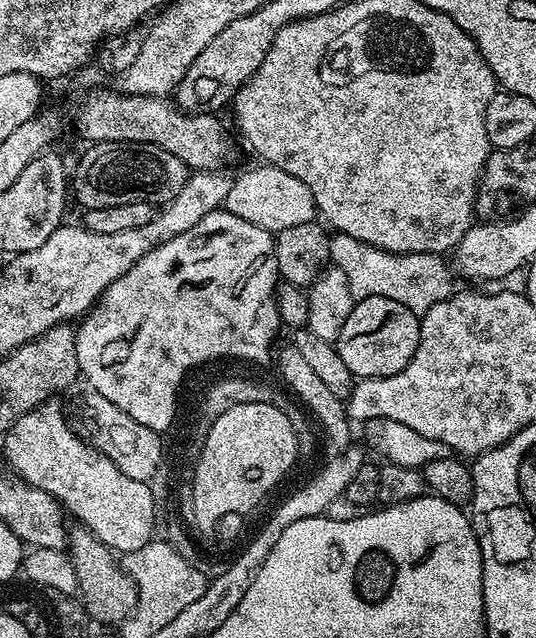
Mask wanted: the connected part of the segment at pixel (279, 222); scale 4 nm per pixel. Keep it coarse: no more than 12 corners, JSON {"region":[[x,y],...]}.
{"region":[[270,165],[232,178],[223,207],[278,233],[316,218],[313,193]]}

